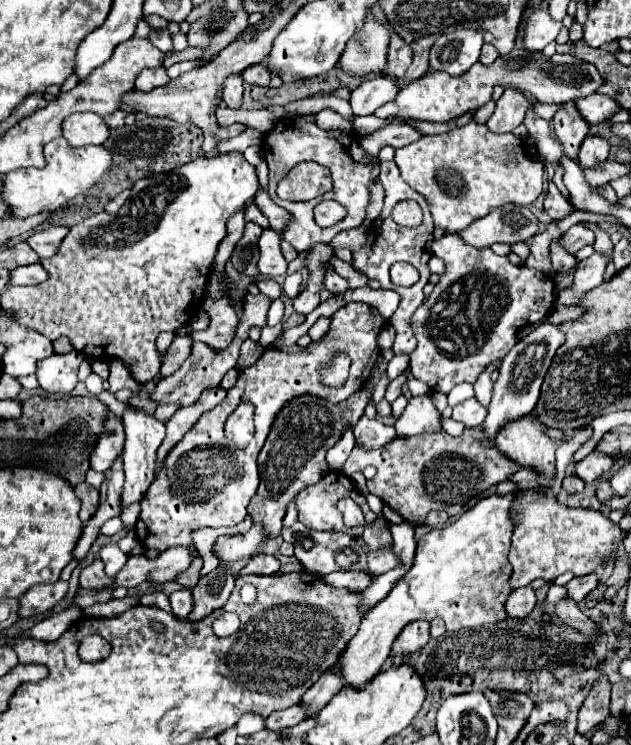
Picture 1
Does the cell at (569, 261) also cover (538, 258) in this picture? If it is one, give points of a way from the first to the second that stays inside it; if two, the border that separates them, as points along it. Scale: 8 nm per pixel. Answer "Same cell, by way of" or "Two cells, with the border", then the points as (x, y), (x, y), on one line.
Two cells, with the border (554, 273), (549, 255), (549, 247), (550, 244), (557, 237), (560, 237)

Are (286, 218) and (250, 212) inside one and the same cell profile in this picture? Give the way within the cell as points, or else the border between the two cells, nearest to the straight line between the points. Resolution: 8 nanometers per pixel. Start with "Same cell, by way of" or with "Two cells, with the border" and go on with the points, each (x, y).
Two cells, with the border (254, 200), (256, 201), (258, 208), (260, 208), (260, 210), (262, 210), (262, 212), (268, 217), (269, 227)

